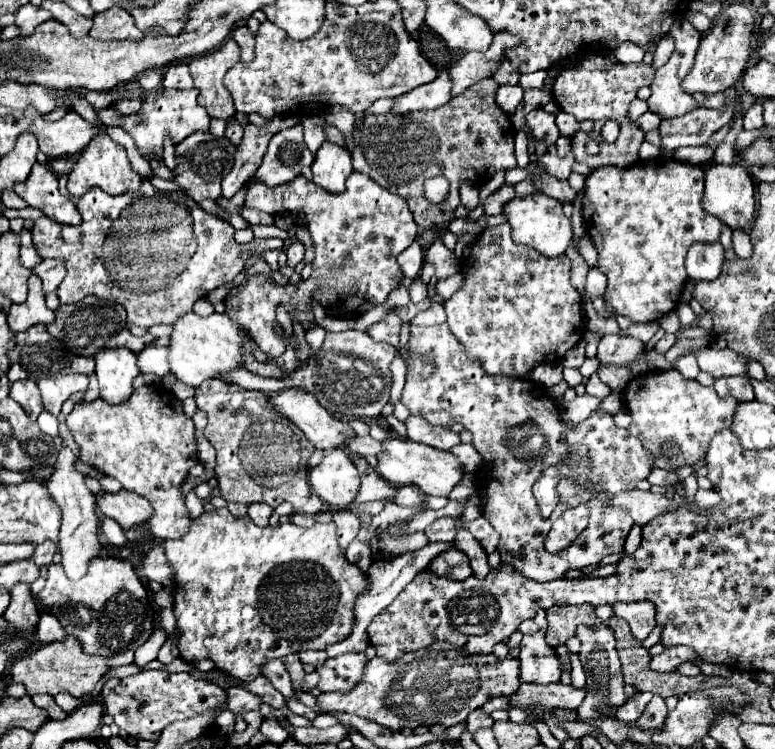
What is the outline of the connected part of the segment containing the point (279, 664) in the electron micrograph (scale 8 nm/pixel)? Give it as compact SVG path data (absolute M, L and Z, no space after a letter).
M284 658L269 660L269 662L261 668L261 674L273 684L273 688L277 688L285 700L290 699L296 694L291 684L288 671L285 668Z

